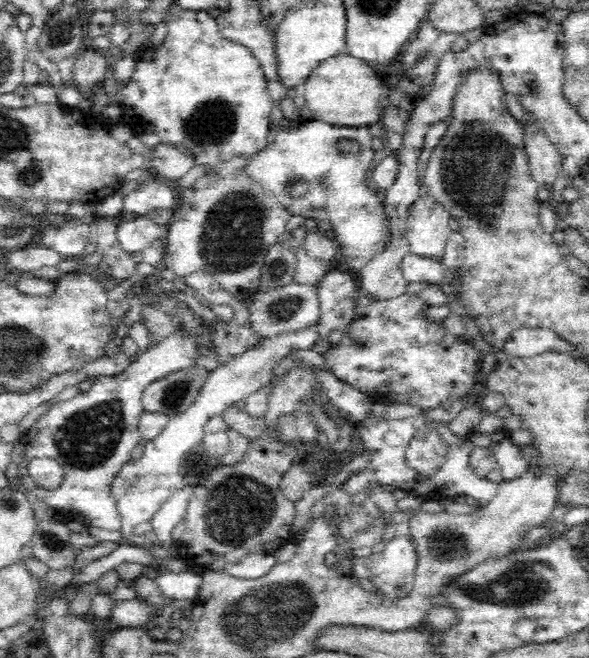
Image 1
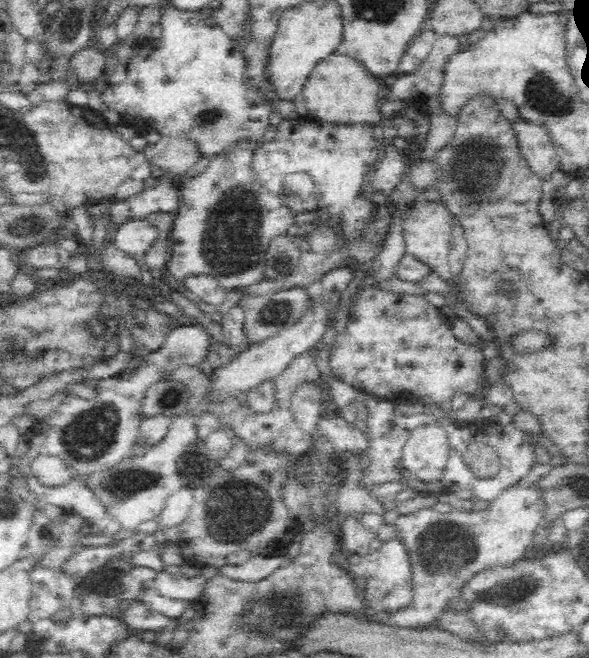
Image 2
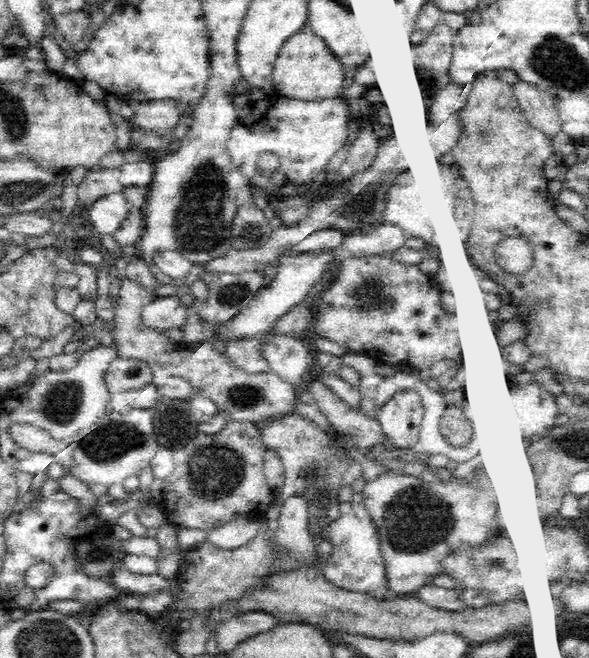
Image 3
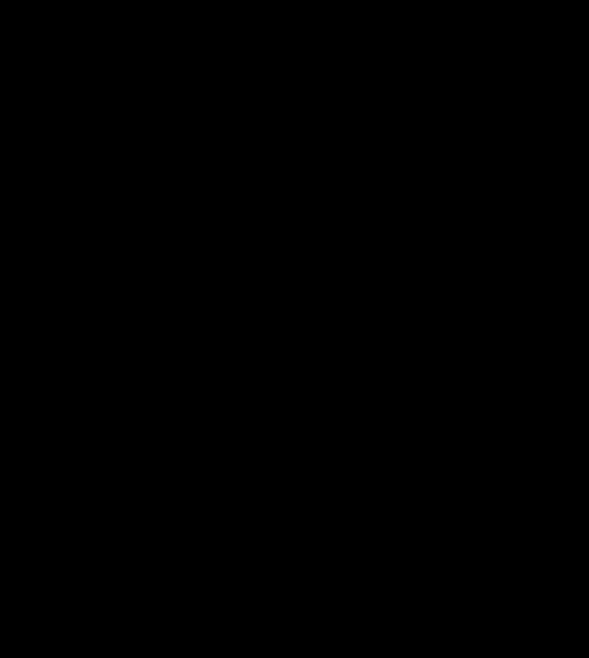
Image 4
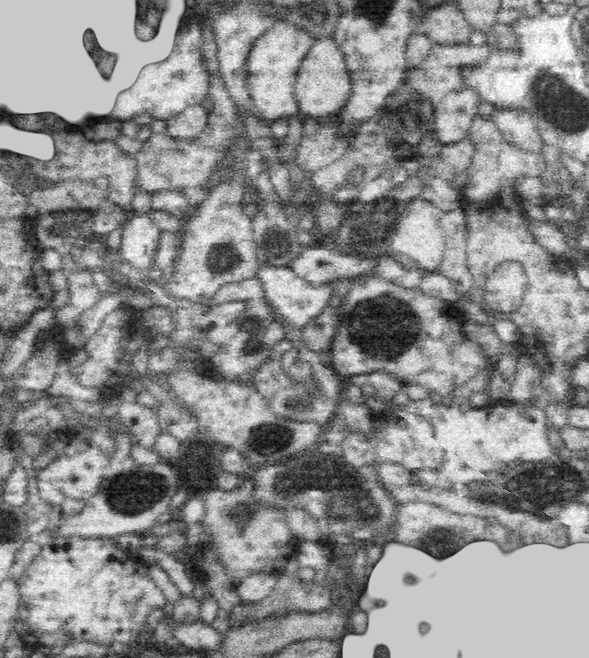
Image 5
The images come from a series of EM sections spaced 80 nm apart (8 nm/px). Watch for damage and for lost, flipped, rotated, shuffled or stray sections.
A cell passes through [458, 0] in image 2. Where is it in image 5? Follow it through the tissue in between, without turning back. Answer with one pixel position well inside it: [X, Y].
[446, 26]

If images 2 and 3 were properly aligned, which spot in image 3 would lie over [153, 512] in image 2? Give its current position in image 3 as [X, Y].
[134, 470]

